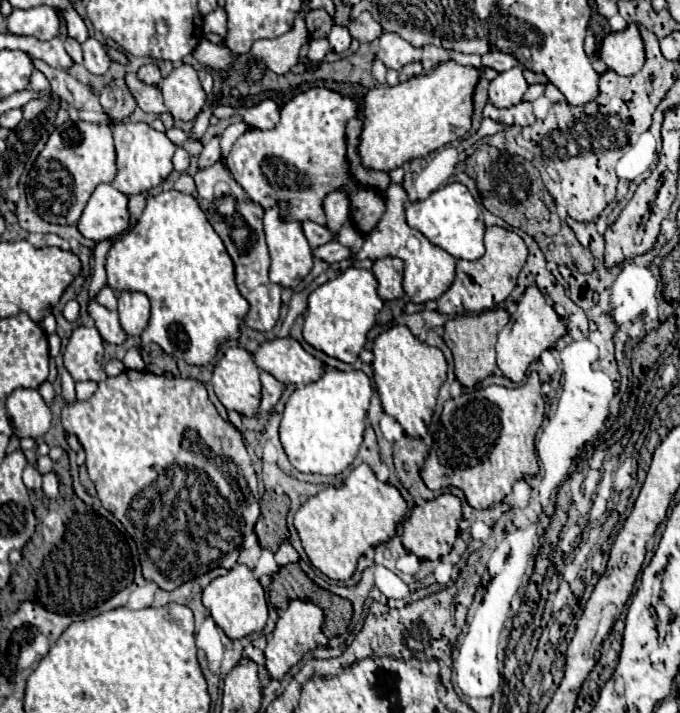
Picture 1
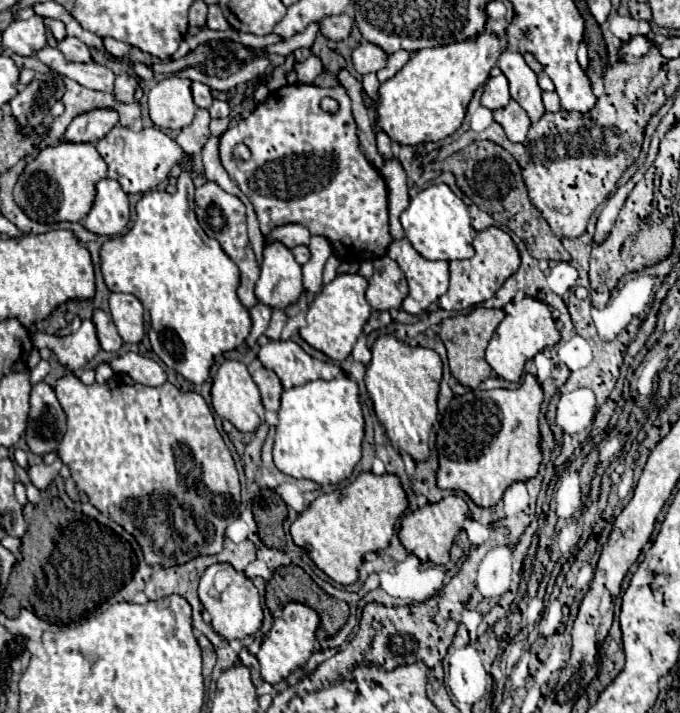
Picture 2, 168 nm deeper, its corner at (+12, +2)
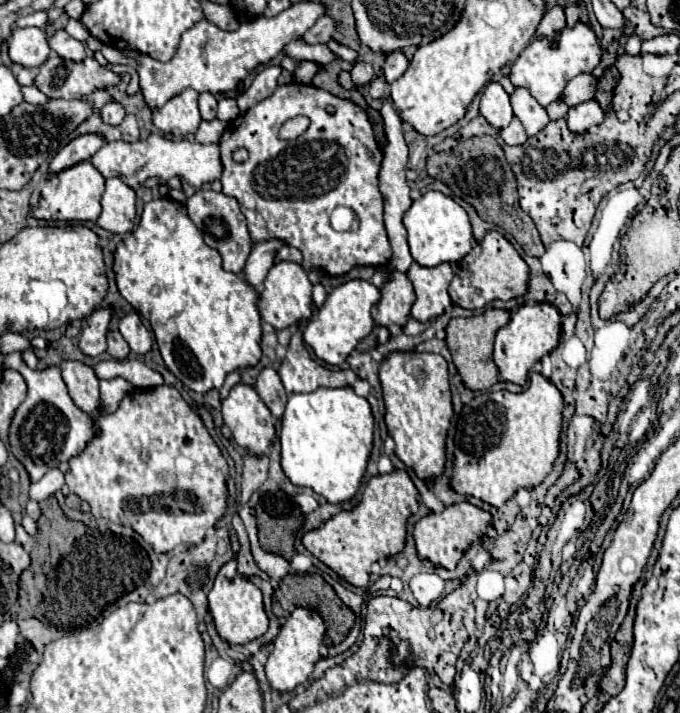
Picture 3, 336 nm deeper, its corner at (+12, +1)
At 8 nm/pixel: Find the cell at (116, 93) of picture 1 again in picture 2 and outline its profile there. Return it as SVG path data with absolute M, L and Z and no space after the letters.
M94 108L78 114L68 126L64 140L72 142L96 142L106 136L118 124L118 112L114 108Z

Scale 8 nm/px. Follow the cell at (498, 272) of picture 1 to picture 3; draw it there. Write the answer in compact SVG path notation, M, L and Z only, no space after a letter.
M488 231L484 241L480 241L462 261L454 265L454 273L456 275L450 285L450 297L456 305L464 309L480 309L494 299L510 301L528 293L530 269L512 247L512 243L504 239L498 231Z

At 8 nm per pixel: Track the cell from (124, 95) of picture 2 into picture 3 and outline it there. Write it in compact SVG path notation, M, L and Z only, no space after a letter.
M110 101L100 109L100 117L108 125L120 125L124 121L124 117L126 117L126 111L124 111L124 107L120 103Z

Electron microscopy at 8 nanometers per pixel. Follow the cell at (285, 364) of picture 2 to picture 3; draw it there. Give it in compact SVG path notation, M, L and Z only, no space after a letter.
M300 333L292 337L278 373L288 393L310 393L318 387L354 387L358 381L358 375L350 369L328 369L316 363L304 349Z

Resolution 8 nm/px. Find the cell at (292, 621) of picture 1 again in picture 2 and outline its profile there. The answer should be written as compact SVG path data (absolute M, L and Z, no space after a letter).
M288 602L284 608L282 608L282 616L274 620L270 632L264 636L262 640L262 646L256 654L258 662L260 662L260 672L262 672L262 678L270 684L278 684L282 678L286 678L294 668L302 666L308 656L312 654L314 650L314 640L316 640L316 628L320 624L320 618L318 614L308 608L306 604L300 604L300 602Z

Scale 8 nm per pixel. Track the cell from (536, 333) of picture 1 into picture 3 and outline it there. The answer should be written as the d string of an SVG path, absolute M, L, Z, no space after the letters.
M548 303L522 305L516 313L512 313L510 323L496 333L494 363L500 371L500 377L516 385L526 385L528 373L534 367L534 363L540 361L544 355L548 355L552 349L556 349L558 343L560 343L560 311Z

